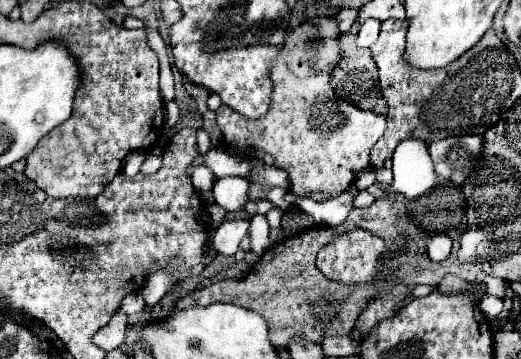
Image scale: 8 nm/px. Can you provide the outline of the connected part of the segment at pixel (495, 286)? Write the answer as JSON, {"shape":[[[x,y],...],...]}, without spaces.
{"shape":[[[487,277],[485,279],[485,287],[487,287],[487,291],[485,293],[489,293],[489,295],[497,295],[497,297],[503,297],[503,279],[497,279],[497,277]]]}

